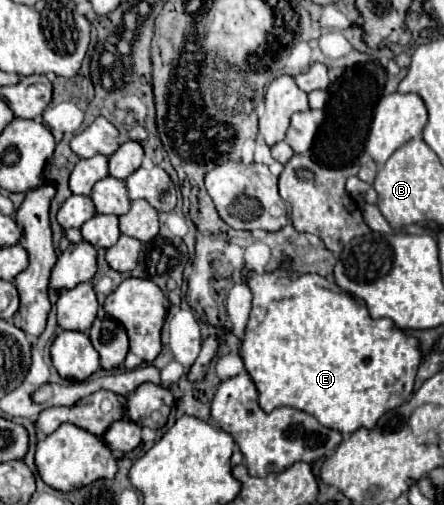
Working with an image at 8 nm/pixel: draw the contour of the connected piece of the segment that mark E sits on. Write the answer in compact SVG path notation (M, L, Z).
M283 258L273 272L247 272L247 286L253 294L253 302L241 338L241 358L257 386L257 402L265 412L277 406L297 408L315 416L325 428L351 434L359 428L371 430L377 418L413 394L413 380L421 362L417 342L413 342L413 336L397 330L387 318L373 320L363 300L319 274L297 276L291 270L291 258Z

